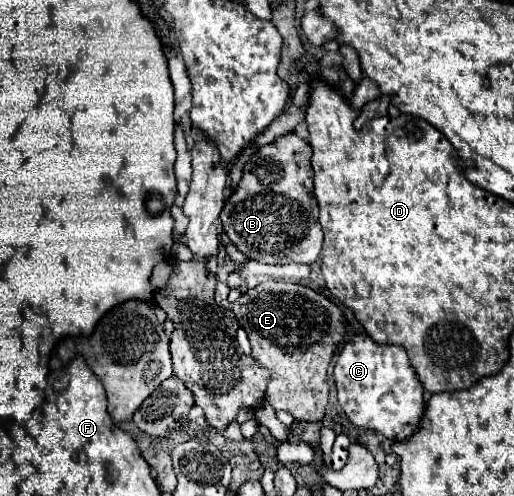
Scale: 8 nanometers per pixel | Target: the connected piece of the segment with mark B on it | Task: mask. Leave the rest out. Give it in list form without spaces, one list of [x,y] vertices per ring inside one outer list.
[[[287,133],[275,143],[261,147],[245,165],[239,189],[227,199],[221,221],[231,243],[247,257],[267,265],[305,263],[311,265],[321,255],[323,231],[317,221],[319,207],[313,195],[311,145]]]

